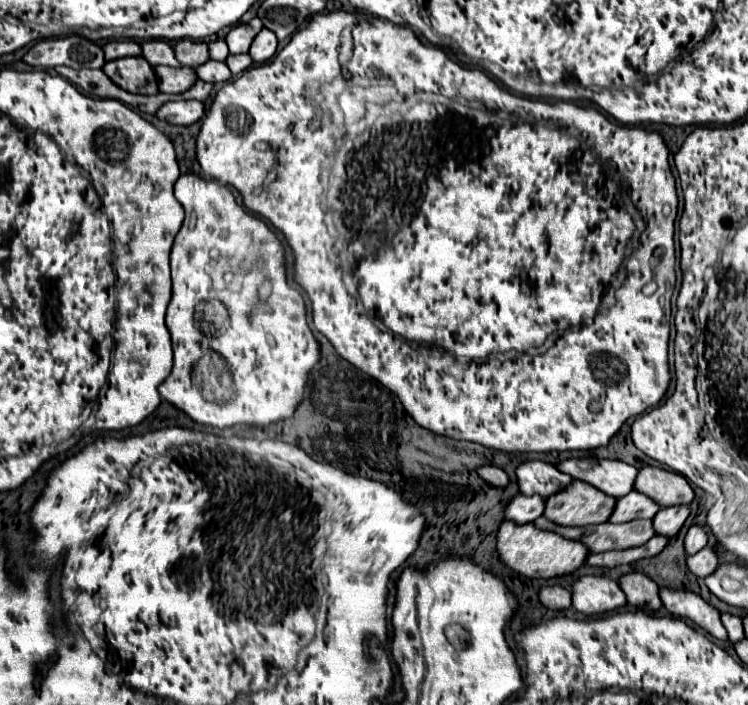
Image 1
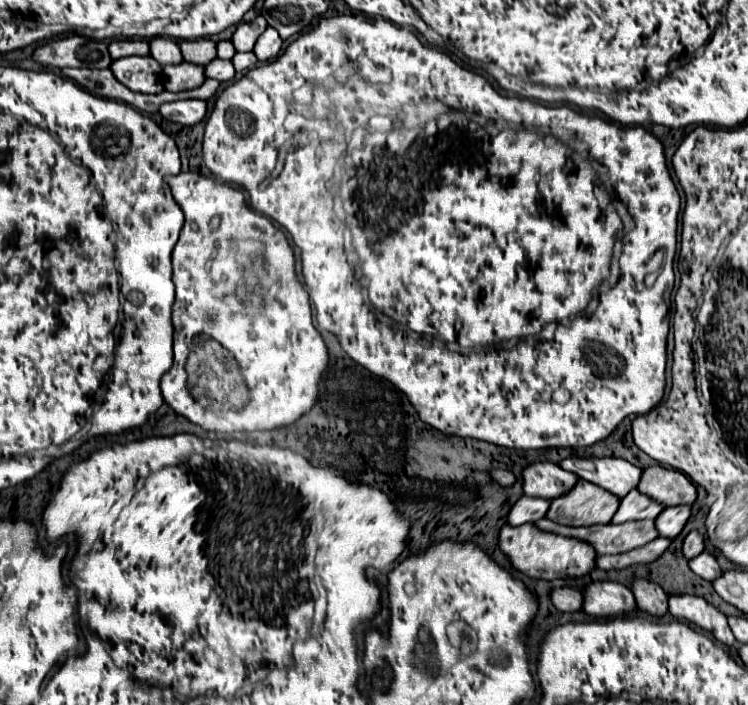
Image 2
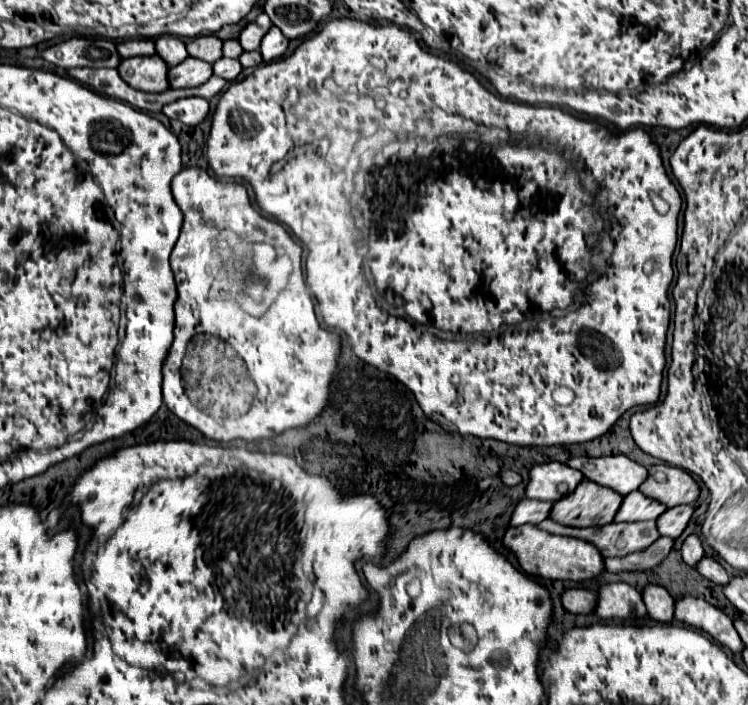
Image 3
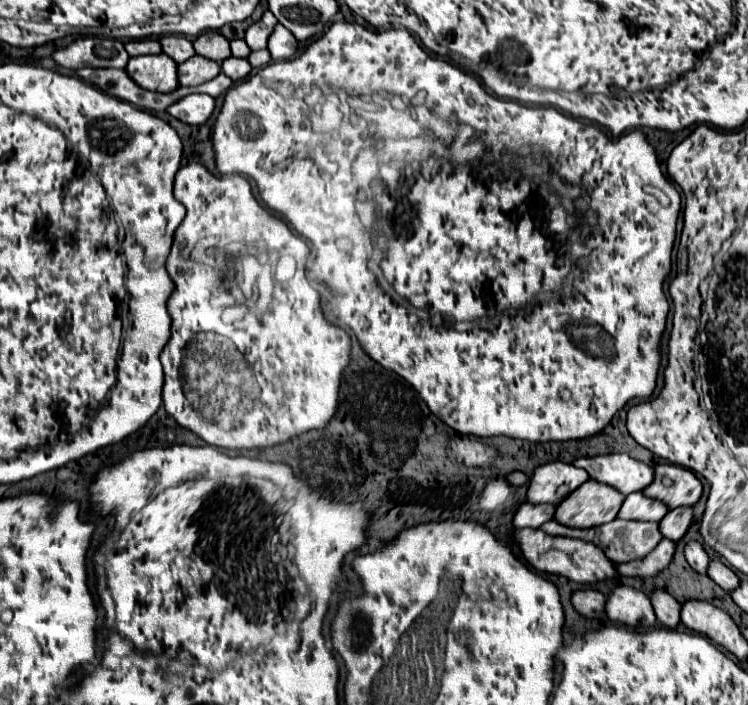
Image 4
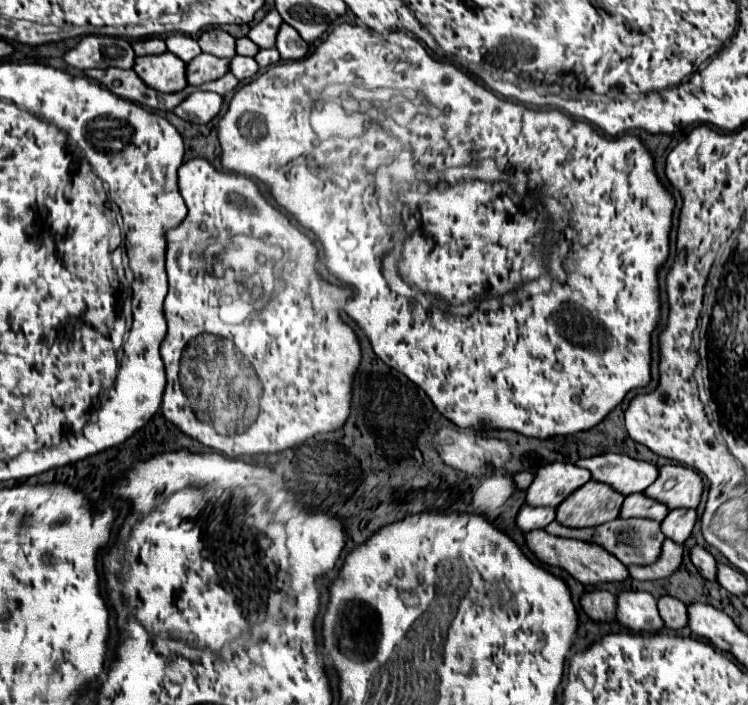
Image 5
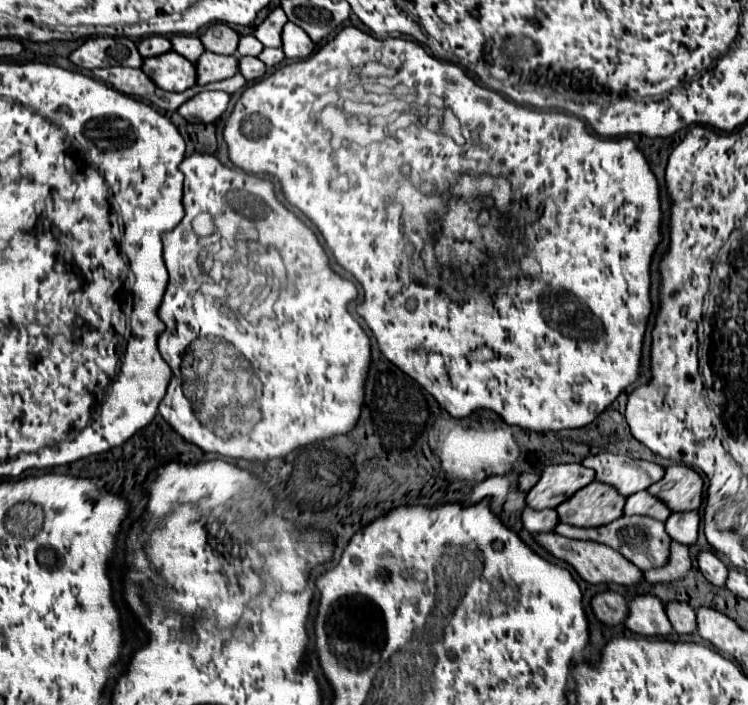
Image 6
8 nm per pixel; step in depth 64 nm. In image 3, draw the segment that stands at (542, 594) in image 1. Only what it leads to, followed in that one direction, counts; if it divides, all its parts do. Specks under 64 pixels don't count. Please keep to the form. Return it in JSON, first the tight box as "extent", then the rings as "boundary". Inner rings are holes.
{"extent":[560,588,594,614],"boundary":[[[570,588],[560,594],[560,602],[568,612],[574,614],[590,614],[594,612],[594,592],[582,590],[582,588]]]}

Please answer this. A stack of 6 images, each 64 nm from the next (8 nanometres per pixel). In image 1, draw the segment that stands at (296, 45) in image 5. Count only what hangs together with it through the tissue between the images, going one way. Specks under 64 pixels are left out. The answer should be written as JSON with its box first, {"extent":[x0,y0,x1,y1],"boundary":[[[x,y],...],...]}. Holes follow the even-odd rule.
{"extent":[248,28,278,64],"boundary":[[[262,28],[262,30],[256,34],[256,38],[254,38],[254,42],[252,42],[248,54],[252,56],[254,62],[262,64],[262,62],[266,62],[266,60],[270,60],[270,58],[274,56],[276,46],[278,46],[276,36],[274,36],[270,30]]]}

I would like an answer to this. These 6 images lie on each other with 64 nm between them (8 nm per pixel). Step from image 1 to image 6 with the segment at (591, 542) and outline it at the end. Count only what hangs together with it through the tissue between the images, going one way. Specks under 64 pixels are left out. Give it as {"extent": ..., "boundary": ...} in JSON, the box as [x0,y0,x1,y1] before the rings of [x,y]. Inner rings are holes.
{"extent":[554,516,670,570],"boundary":[[[622,516],[610,524],[598,526],[598,528],[576,528],[576,526],[568,526],[568,524],[558,524],[554,528],[556,534],[566,536],[566,538],[576,538],[576,540],[594,540],[600,544],[606,544],[610,548],[614,548],[616,552],[620,552],[626,560],[630,560],[634,566],[642,568],[642,570],[650,570],[650,568],[660,568],[660,564],[666,564],[666,558],[670,554],[670,536],[664,530],[664,522],[654,520],[654,518],[646,518],[646,516]]]}

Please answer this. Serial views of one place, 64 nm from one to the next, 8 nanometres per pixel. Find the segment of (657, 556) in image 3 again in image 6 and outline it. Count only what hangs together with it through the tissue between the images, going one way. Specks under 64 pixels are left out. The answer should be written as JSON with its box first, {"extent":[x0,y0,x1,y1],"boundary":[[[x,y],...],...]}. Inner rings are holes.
{"extent":[642,542,690,584],"boundary":[[[670,542],[670,558],[662,568],[652,568],[652,570],[644,570],[642,578],[650,584],[656,582],[674,582],[680,580],[682,576],[686,576],[686,572],[690,570],[690,552],[688,546],[678,544],[678,542]]]}

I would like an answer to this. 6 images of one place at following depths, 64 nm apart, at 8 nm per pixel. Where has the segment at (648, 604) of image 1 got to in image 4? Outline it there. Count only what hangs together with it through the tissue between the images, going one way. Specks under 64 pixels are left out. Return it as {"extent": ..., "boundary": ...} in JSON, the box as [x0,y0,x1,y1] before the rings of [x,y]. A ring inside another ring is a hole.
{"extent":[650,590,680,628],"boundary":[[[652,590],[650,602],[656,620],[666,628],[676,628],[680,624],[680,604],[666,590]]]}

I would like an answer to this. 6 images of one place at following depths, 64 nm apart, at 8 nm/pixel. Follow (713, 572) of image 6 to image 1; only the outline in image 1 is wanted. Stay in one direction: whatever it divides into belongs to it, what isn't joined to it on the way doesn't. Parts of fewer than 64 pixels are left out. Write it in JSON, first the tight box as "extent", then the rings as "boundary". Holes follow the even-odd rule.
{"extent":[686,524,708,554],"boundary":[[[692,524],[690,530],[688,530],[688,536],[686,536],[686,554],[694,554],[698,550],[702,550],[708,542],[708,536],[704,532],[702,526],[698,524]]]}

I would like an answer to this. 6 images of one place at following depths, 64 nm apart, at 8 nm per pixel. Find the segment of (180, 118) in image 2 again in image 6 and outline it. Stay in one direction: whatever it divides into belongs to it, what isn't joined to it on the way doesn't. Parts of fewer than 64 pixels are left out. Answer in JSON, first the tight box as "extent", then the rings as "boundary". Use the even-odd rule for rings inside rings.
{"extent":[178,92,230,124],"boundary":[[[200,92],[182,104],[178,108],[178,114],[188,122],[198,118],[200,122],[208,124],[208,122],[216,122],[226,112],[228,102],[230,96],[226,92]]]}

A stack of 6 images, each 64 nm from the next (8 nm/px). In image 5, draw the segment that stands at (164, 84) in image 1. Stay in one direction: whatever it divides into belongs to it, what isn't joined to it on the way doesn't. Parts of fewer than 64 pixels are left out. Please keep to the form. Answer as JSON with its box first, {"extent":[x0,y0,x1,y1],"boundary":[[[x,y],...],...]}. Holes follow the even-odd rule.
{"extent":[186,54,228,86],"boundary":[[[198,54],[186,64],[186,82],[190,86],[200,86],[204,82],[216,80],[218,76],[224,76],[226,72],[228,72],[228,60],[208,54]]]}

